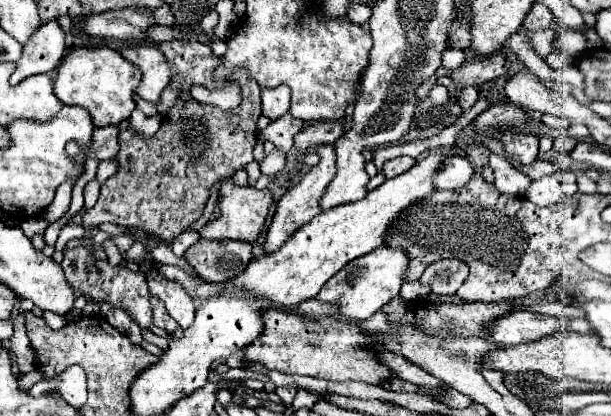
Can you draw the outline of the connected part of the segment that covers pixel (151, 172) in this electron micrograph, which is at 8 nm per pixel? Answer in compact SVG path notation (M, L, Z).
M247 74L241 76L241 94L243 102L231 110L223 112L211 104L201 104L197 100L183 100L177 98L175 106L163 118L161 128L155 136L145 138L135 134L133 130L125 130L119 134L119 170L101 186L101 196L97 204L83 214L83 226L99 226L103 222L121 224L121 226L135 226L147 234L155 234L165 242L177 238L193 220L203 214L203 208L209 200L209 190L217 178L231 176L237 168L249 164L253 160L253 144L257 140L257 120L261 116L261 86Z

